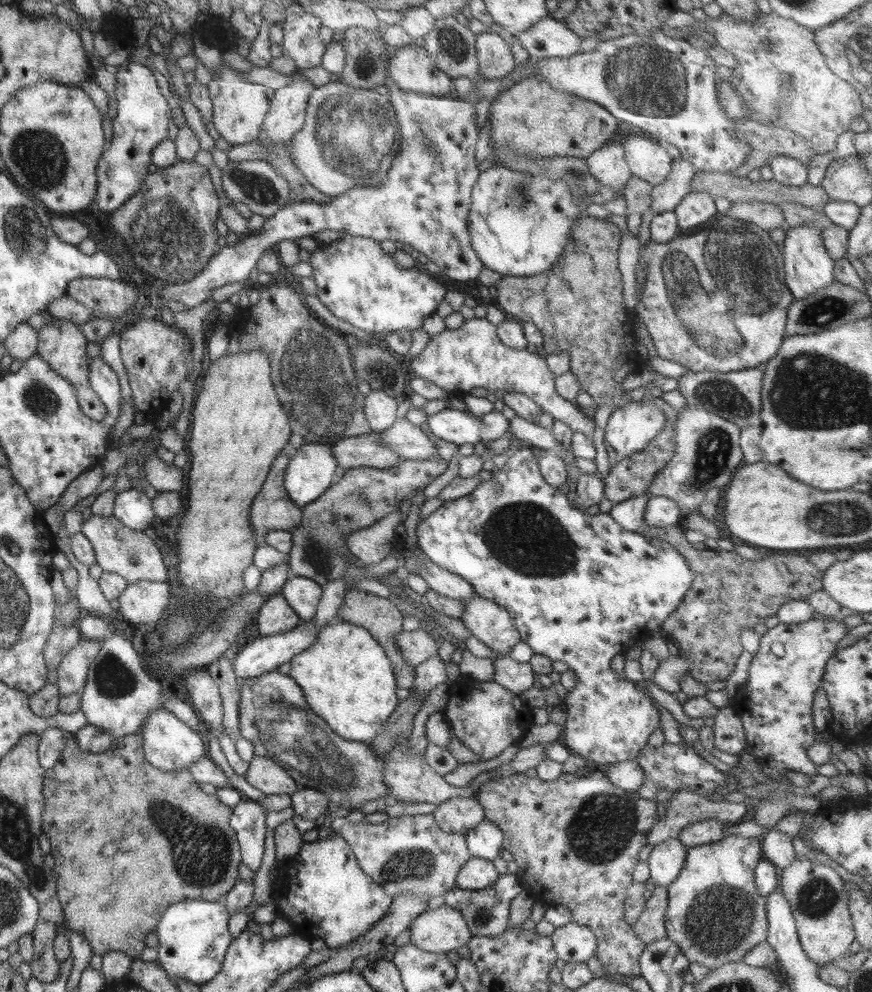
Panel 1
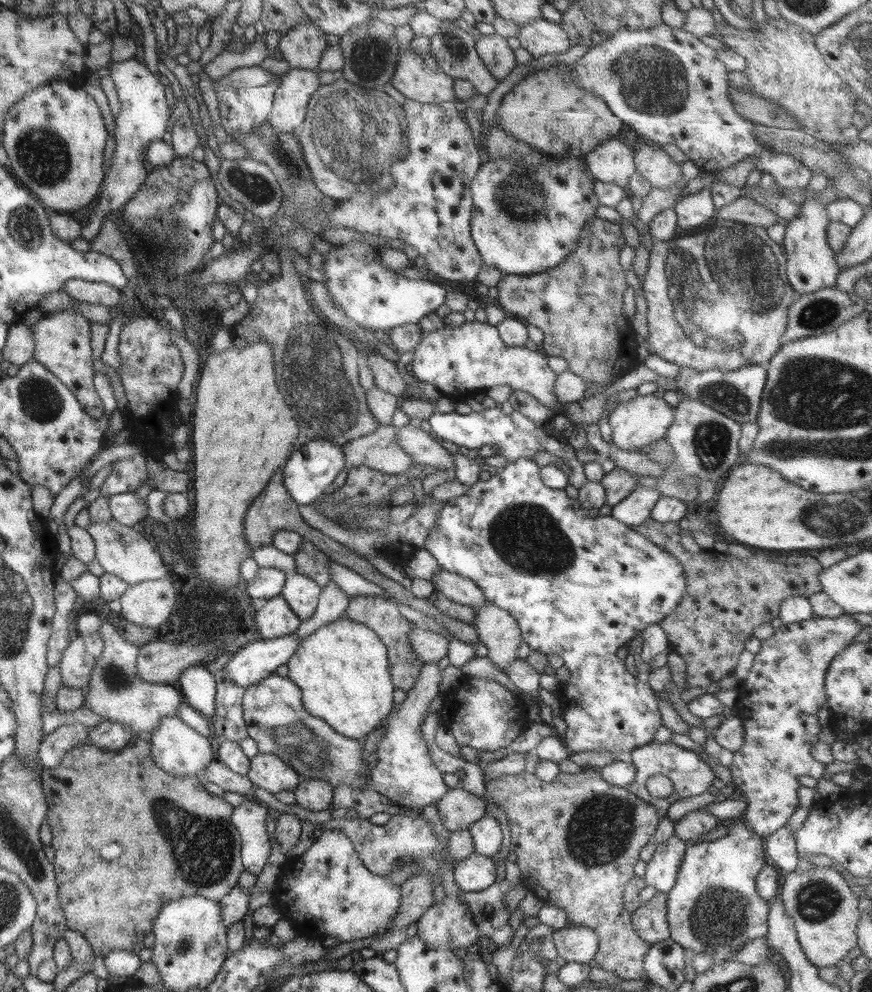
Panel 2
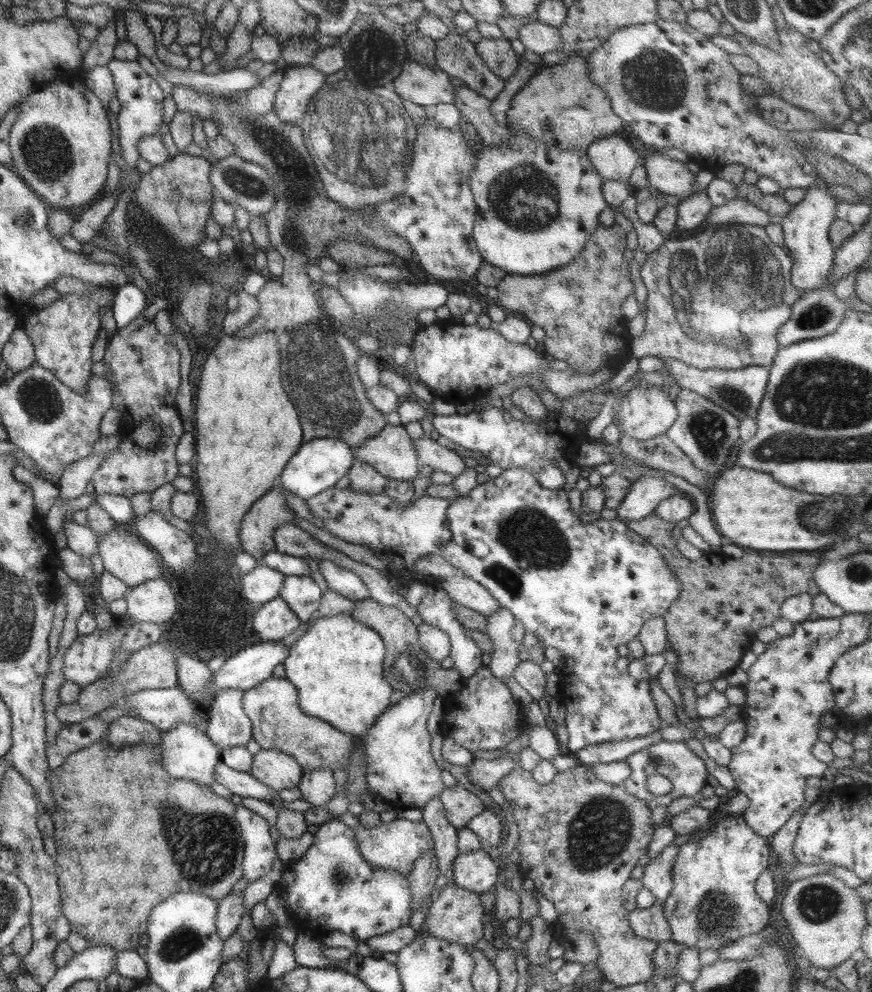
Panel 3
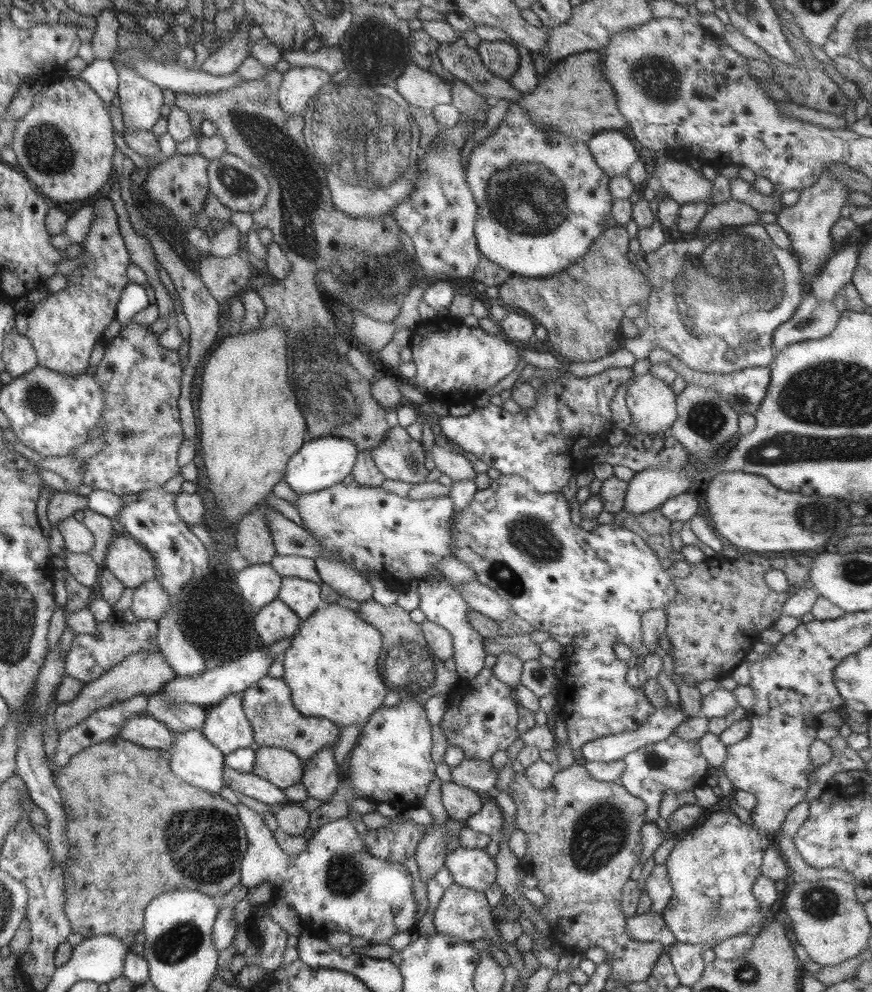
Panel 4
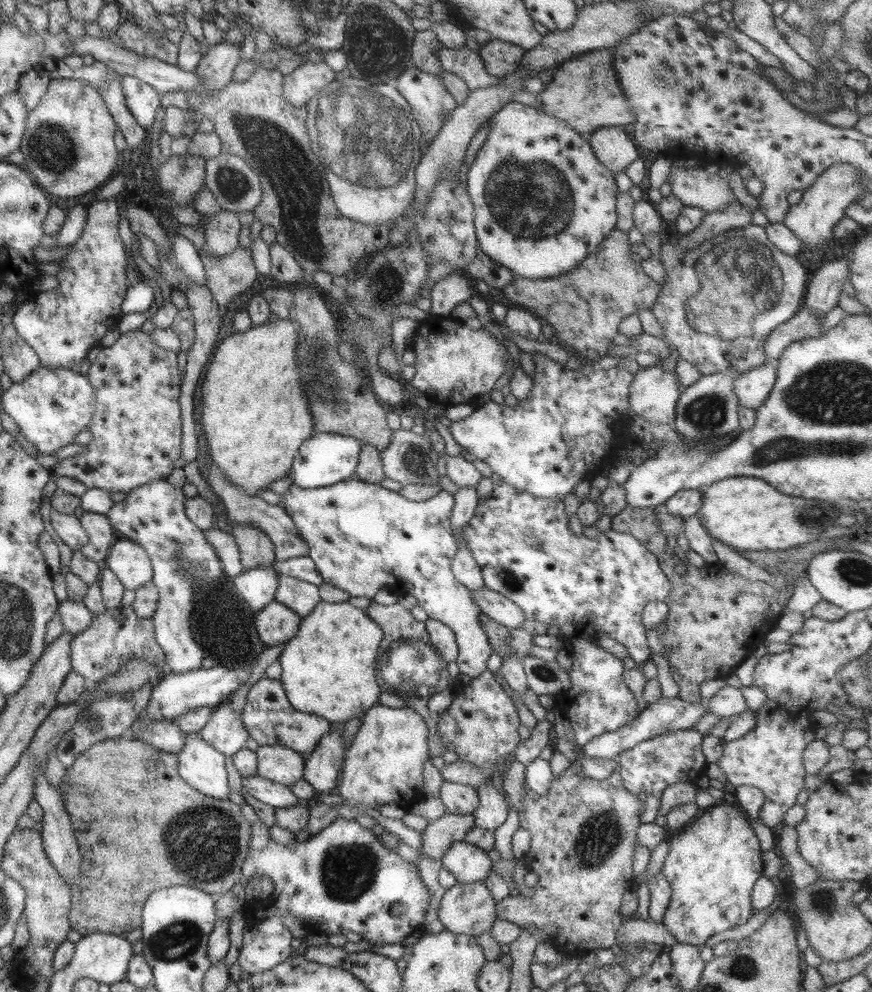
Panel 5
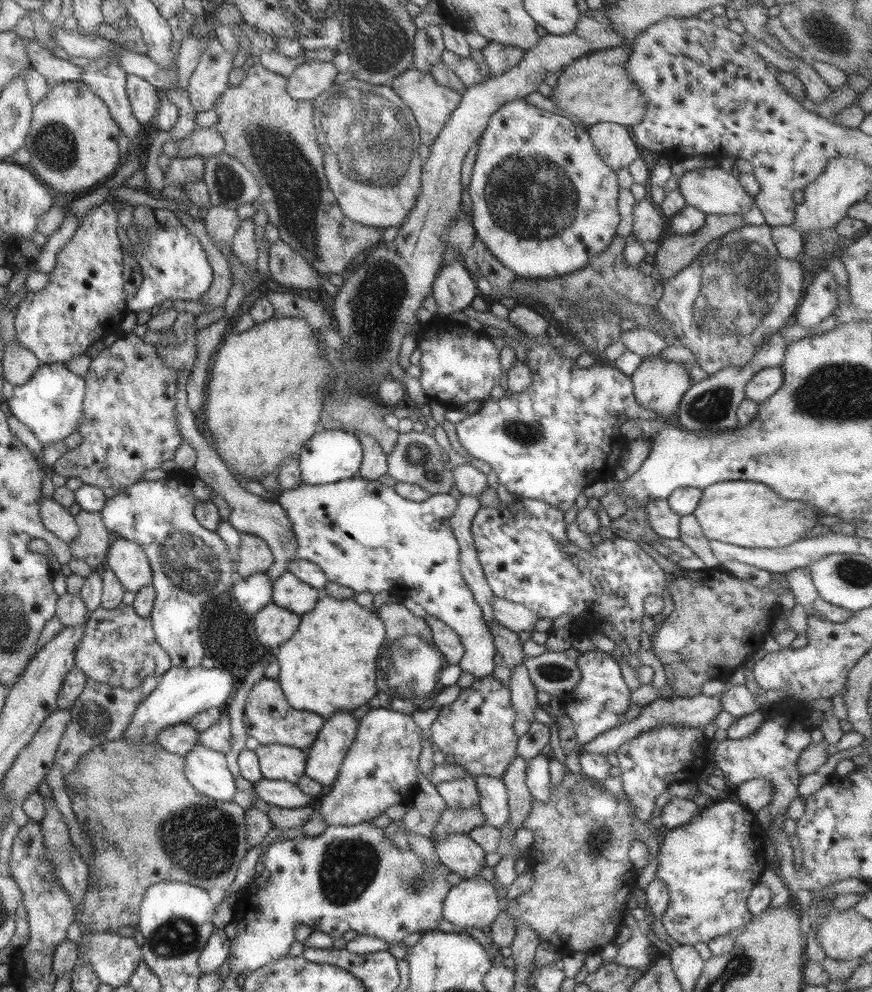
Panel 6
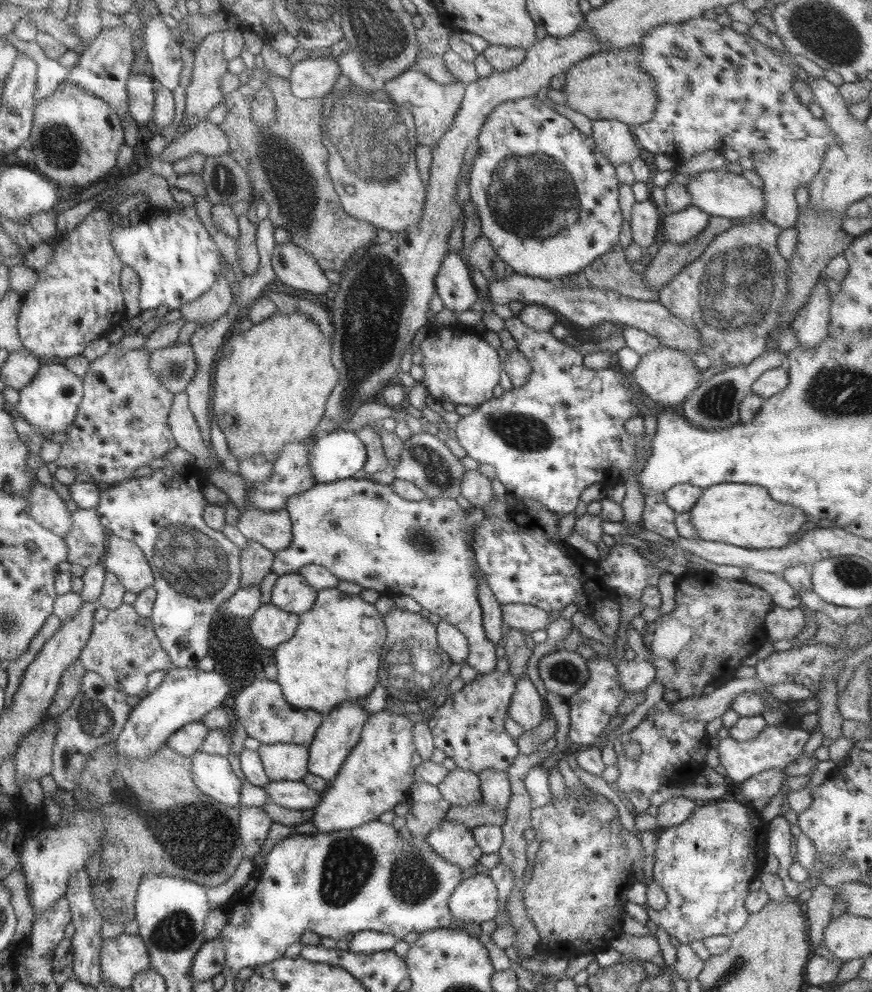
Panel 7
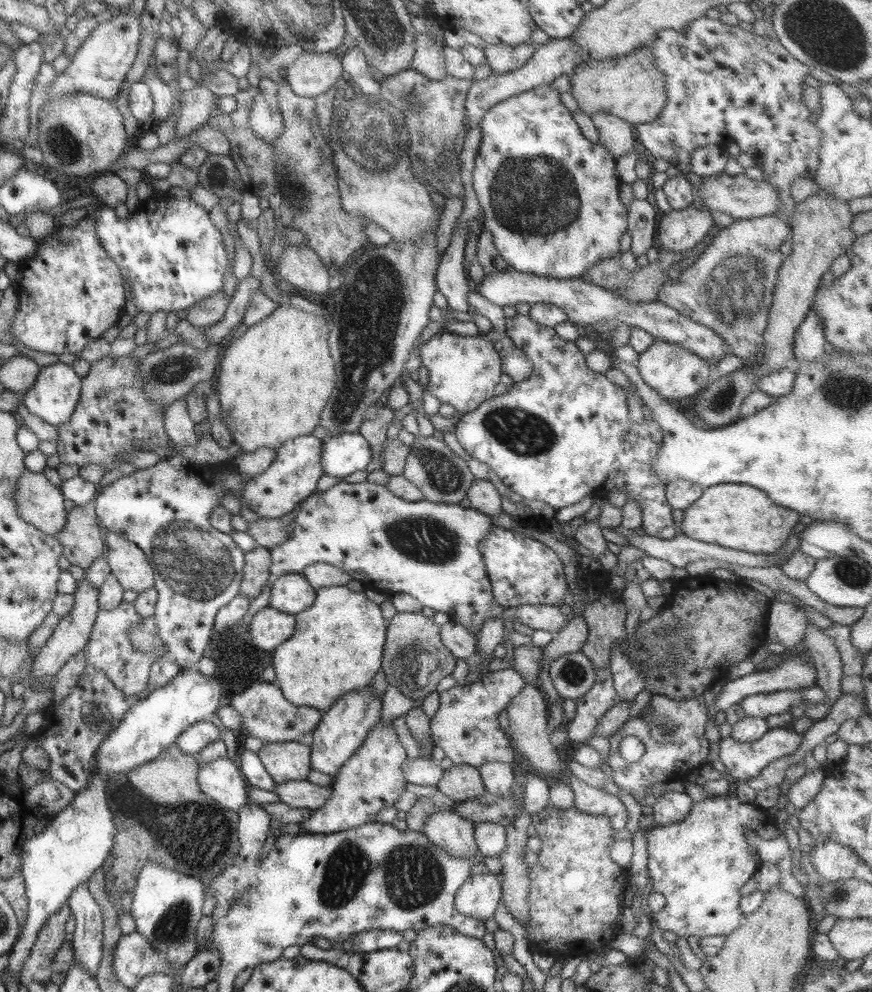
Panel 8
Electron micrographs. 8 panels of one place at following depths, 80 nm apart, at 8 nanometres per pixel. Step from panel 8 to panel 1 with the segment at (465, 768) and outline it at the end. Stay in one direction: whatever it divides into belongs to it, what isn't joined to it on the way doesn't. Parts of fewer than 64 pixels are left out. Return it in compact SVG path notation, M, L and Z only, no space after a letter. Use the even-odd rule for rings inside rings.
M457 796L438 805L433 818L447 834L466 834L485 820L484 807L477 797Z

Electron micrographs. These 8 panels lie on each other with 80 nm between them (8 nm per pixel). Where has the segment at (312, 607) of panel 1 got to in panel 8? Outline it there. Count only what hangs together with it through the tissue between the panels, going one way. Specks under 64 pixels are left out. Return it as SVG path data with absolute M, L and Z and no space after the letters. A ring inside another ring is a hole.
M301 573L283 574L271 584L270 607L290 615L298 615L312 607L317 590Z

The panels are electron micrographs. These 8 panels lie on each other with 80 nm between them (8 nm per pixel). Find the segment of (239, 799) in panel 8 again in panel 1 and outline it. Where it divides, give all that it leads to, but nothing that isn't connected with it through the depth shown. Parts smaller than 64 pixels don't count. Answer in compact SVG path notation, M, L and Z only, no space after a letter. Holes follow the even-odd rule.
M158 709L157 712L154 712L146 720L140 734L144 738L144 753L148 761L160 770L170 772L187 769L202 757L208 757L204 740L200 738L198 732L166 709Z

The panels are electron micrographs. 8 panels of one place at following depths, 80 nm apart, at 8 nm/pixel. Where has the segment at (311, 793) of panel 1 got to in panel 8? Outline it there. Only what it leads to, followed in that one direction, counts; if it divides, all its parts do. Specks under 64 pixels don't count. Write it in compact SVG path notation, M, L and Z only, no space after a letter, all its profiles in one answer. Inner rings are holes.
M373 682L362 690L343 694L328 710L322 712L321 719L313 730L311 745L311 768L328 776L337 775L340 767L363 745L370 729L381 719L382 701L374 697Z

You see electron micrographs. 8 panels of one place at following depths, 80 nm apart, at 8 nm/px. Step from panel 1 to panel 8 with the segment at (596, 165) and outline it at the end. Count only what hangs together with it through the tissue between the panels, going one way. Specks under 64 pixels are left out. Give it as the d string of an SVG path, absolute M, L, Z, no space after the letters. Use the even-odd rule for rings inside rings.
M595 112L591 119L600 133L601 144L608 149L615 160L633 152L634 132L629 122L605 112Z

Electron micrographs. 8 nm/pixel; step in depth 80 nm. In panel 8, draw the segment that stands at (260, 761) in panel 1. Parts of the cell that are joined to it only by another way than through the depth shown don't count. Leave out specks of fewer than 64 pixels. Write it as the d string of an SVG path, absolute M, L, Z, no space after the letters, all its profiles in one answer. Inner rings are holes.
M299 742L265 743L257 752L276 783L307 780L311 768L311 747Z

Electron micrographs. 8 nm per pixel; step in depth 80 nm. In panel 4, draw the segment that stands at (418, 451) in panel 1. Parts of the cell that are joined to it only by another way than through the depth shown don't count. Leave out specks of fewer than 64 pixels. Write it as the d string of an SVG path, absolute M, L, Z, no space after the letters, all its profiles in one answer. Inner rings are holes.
M434 445L427 451L428 458L436 463L436 471L450 477L453 481L474 481L477 473L473 464L460 454L446 446Z

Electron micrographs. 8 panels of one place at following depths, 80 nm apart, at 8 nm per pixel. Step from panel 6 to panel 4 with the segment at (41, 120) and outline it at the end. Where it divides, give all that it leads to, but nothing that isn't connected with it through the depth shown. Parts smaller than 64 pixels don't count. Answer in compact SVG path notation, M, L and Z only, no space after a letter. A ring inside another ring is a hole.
M62 75L50 81L42 92L35 94L33 107L17 120L11 142L18 160L16 167L55 204L86 200L100 192L112 174L112 156L116 146L112 142L112 122L107 104L104 104L97 91L78 76Z

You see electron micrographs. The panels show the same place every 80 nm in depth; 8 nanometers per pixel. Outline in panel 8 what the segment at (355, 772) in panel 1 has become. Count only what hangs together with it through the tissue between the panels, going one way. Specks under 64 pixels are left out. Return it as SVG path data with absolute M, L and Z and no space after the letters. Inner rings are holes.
M261 682L251 684L240 694L231 695L229 700L242 717L242 728L249 736L260 738L265 743L300 742L302 737L310 734L321 719L322 711L309 706L294 706L288 702L276 683Z

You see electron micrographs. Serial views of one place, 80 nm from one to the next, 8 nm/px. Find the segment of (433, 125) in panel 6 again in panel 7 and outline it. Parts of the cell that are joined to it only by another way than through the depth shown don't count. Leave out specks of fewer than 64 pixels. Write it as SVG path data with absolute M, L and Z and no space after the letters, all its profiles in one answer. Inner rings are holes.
M410 68L401 75L385 81L382 87L392 101L406 107L413 114L418 144L434 148L454 124L453 120L460 108L466 83L457 80L450 84L438 84L422 71Z

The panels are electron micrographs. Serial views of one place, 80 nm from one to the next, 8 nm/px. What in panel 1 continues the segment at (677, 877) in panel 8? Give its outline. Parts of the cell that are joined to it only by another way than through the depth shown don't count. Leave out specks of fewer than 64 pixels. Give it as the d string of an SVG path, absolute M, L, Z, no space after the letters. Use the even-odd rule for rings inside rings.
M731 835L716 843L687 848L682 871L667 887L665 927L667 938L680 948L690 963L699 962L711 971L729 962L740 963L750 948L767 940L766 897L759 894L754 877L754 868L764 859L761 839Z

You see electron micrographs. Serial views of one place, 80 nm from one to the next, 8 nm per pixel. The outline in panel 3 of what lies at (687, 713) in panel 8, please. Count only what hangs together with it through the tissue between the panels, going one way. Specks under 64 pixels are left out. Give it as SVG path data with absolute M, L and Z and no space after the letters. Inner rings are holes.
M663 740L662 742L651 744L627 756L626 761L631 768L631 773L622 786L632 796L639 798L646 806L650 807L652 822L656 826L663 825L666 821L666 810L674 800L681 796L698 797L702 789L708 784L706 780L708 780L709 773L706 769L706 764L693 751L690 751L682 741L666 742ZM656 773L666 776L673 784L672 792L665 794L664 797L652 797L646 792L645 782L647 778Z

